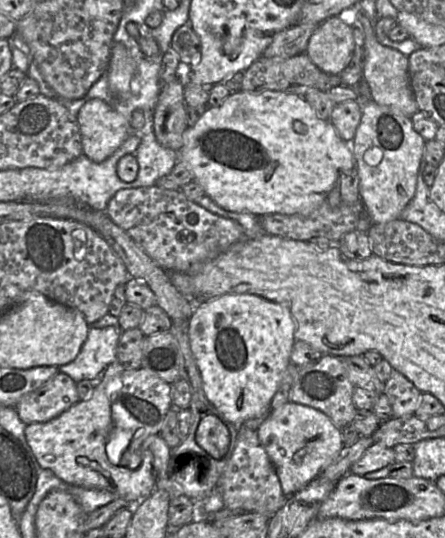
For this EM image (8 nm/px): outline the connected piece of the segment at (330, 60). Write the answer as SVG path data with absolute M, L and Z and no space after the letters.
M339 16L320 23L309 39L306 53L323 72L340 75L355 51L352 28Z

